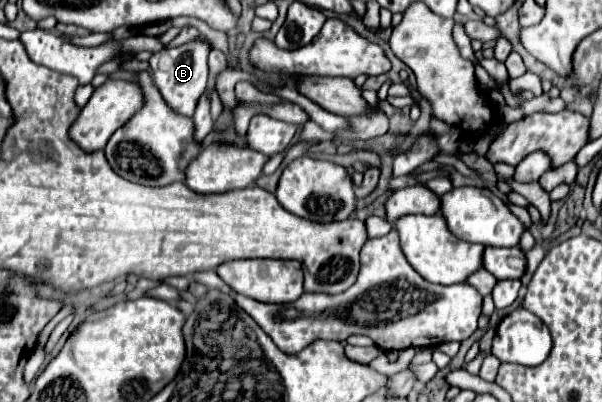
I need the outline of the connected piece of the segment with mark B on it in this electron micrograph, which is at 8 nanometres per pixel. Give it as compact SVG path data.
M189 42L179 48L165 48L151 56L149 64L153 64L153 82L161 92L163 100L167 102L167 106L175 114L189 118L193 116L195 106L207 86L207 74L209 74L207 56L209 56L209 46L203 42Z

